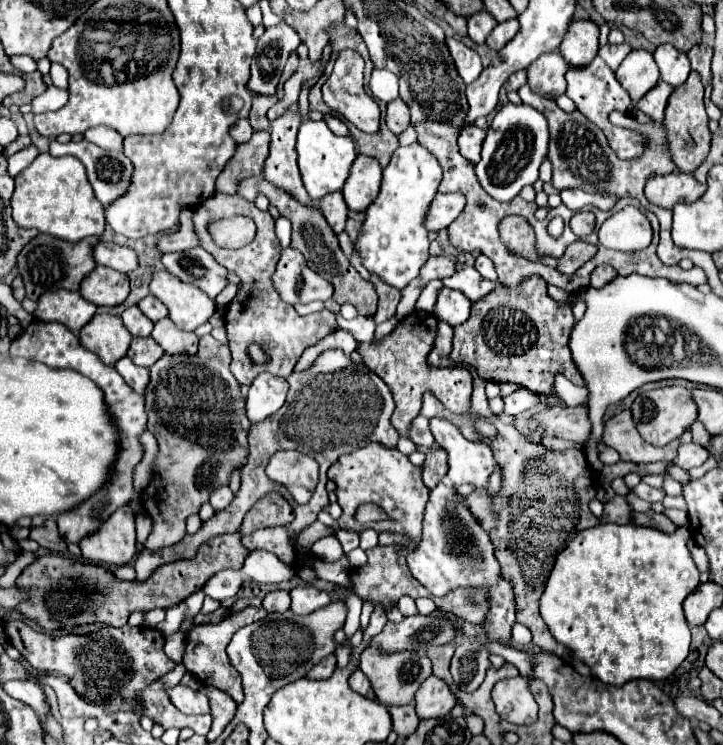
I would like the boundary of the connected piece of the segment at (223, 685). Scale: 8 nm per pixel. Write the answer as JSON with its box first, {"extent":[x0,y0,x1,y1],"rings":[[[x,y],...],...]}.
{"extent":[185,608,265,704],"rings":[[[247,608],[239,614],[229,614],[223,622],[215,624],[215,626],[195,626],[189,634],[187,634],[187,650],[185,650],[185,666],[189,666],[189,672],[199,678],[203,684],[209,684],[213,688],[219,688],[223,692],[227,692],[237,704],[243,702],[243,688],[241,688],[241,676],[239,672],[231,666],[229,658],[227,658],[227,644],[231,640],[231,636],[247,626],[247,624],[253,624],[255,620],[263,620],[265,618],[265,610],[263,608]]]}

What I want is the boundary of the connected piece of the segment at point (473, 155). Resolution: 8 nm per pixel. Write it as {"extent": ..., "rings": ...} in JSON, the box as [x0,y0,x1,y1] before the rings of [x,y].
{"extent":[457,126,485,164],"rings":[[[467,126],[461,130],[457,144],[463,158],[467,158],[471,164],[477,164],[477,158],[481,158],[481,142],[485,140],[485,130],[477,126]]]}

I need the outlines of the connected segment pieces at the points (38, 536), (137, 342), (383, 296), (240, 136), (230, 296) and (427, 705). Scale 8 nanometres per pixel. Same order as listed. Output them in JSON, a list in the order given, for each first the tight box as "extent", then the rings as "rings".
[{"extent":[31,518,67,554],"rings":[[[47,518],[47,522],[43,526],[35,526],[31,528],[31,536],[33,540],[37,540],[41,544],[41,548],[49,550],[49,552],[55,552],[55,554],[65,554],[67,552],[67,546],[65,546],[65,540],[61,538],[61,534],[57,532],[57,522],[55,518]]]},{"extent":[127,338,163,368],"rings":[[[133,338],[127,356],[133,360],[133,364],[149,368],[163,356],[163,350],[153,338]]]},{"extent":[371,276,401,324],"rings":[[[371,276],[371,282],[373,282],[373,286],[375,286],[377,294],[379,294],[379,308],[377,308],[375,316],[373,316],[373,320],[375,320],[375,324],[381,324],[381,322],[395,316],[395,308],[397,308],[399,300],[401,300],[401,292],[393,290],[391,286],[385,286],[383,282],[377,282],[377,278],[373,278],[373,276]]]},{"extent":[231,118,253,144],"rings":[[[247,118],[237,120],[237,122],[233,124],[233,128],[231,128],[231,136],[233,136],[239,144],[249,142],[251,134],[253,134],[253,128],[251,128],[251,124],[249,124],[249,120],[247,120]]]},{"extent":[215,283,237,305],"rings":[[[229,283],[224,290],[215,298],[215,304],[228,305],[236,296],[237,285]]]},{"extent":[415,676,457,718],"rings":[[[429,676],[415,694],[415,710],[419,718],[445,718],[455,702],[457,698],[449,686],[437,676]]]}]

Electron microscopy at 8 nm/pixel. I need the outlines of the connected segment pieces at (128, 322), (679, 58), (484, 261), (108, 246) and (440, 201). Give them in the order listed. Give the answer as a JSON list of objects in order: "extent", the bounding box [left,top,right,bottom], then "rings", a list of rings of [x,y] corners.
[{"extent":[121,306,153,336],"rings":[[[137,306],[127,308],[127,310],[121,314],[121,320],[123,320],[123,324],[127,326],[127,330],[129,330],[133,336],[151,336],[153,322],[151,322]]]},{"extent":[653,44,691,86],"rings":[[[661,44],[653,52],[653,56],[661,70],[663,82],[669,82],[671,86],[681,86],[687,80],[687,76],[691,72],[691,64],[683,52],[679,52],[677,48],[673,48],[669,44]]]},{"extent":[475,256,497,280],"rings":[[[477,256],[477,260],[475,260],[475,268],[479,270],[479,274],[483,276],[483,278],[489,278],[489,280],[497,280],[497,272],[495,272],[495,266],[493,266],[493,262],[487,258],[487,256]]]},{"extent":[93,242,139,274],"rings":[[[99,242],[93,250],[93,258],[97,264],[113,268],[123,274],[129,274],[131,270],[135,270],[139,266],[139,260],[137,260],[137,254],[133,248],[117,246],[113,242]]]},{"extent":[425,192,465,230],"rings":[[[459,192],[437,194],[429,210],[429,218],[425,220],[425,226],[429,226],[429,230],[443,230],[449,226],[449,222],[453,222],[453,218],[457,218],[457,214],[463,212],[463,208],[465,208],[463,194]]]}]

